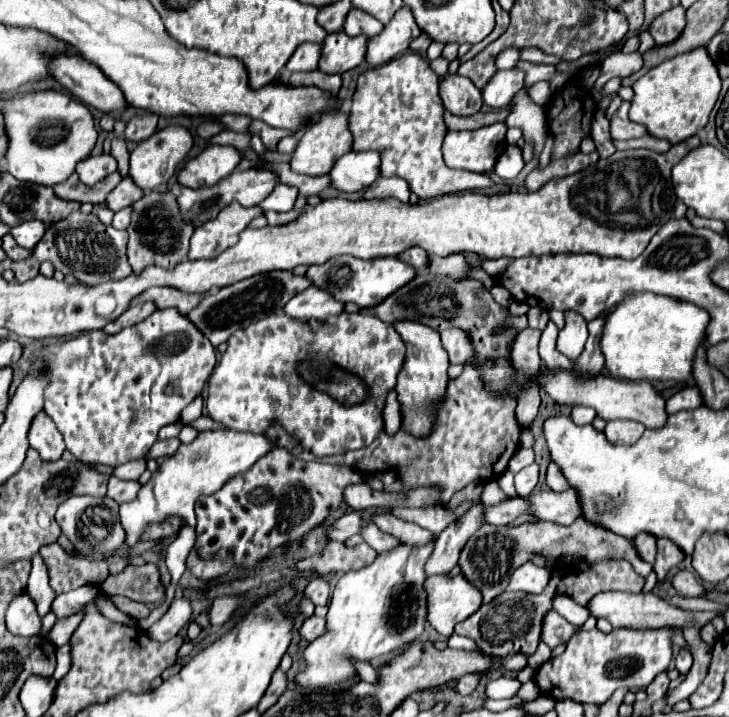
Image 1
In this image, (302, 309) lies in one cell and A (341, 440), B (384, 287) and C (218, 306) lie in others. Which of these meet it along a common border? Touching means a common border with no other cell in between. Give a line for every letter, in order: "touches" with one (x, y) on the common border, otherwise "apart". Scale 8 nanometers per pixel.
A: touches (294, 318)
B: touches (328, 293)
C: touches (295, 294)

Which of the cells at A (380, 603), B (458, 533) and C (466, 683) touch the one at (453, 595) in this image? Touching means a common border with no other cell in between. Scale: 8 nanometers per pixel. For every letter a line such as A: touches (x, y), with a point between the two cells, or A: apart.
A: touches (426, 601)
B: touches (437, 573)
C: apart

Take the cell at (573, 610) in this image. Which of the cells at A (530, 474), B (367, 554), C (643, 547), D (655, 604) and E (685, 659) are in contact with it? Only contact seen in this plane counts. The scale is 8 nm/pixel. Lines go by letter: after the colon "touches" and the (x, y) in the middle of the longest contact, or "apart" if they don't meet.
A: apart
B: apart
C: apart
D: touches (587, 610)
E: apart

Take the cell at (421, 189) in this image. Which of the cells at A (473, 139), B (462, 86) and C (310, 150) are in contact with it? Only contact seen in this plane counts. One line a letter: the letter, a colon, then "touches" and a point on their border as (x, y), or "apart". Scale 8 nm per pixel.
A: touches (456, 168)
B: touches (439, 95)
C: touches (350, 131)

